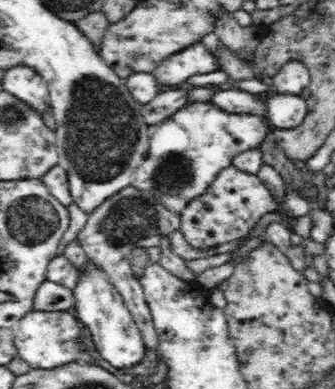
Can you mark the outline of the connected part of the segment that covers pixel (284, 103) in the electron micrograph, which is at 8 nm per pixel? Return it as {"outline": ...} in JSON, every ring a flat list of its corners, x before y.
{"outline":[[270,93,266,107,272,126,281,130,299,126,308,111,306,100,295,94]]}

